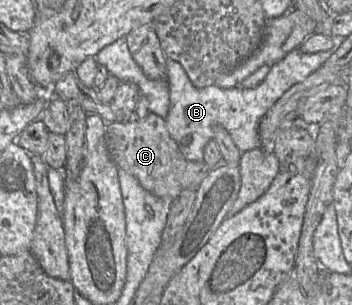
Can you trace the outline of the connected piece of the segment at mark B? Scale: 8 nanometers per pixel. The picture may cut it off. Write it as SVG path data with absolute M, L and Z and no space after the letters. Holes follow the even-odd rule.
M300 47L296 48L281 61L271 65L264 81L252 89L241 86L224 89L216 84L196 88L181 64L168 59L166 79L170 89L170 104L165 120L169 134L184 158L192 162L203 162L205 146L214 139L217 126L226 129L241 153L260 148L258 127L264 115L286 91L319 70L331 55L332 50L305 53ZM186 136L192 137L188 145L182 142Z

